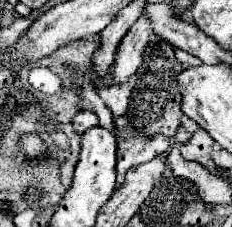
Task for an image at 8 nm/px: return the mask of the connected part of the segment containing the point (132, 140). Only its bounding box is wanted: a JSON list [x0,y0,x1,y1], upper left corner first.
[115,116,191,188]

